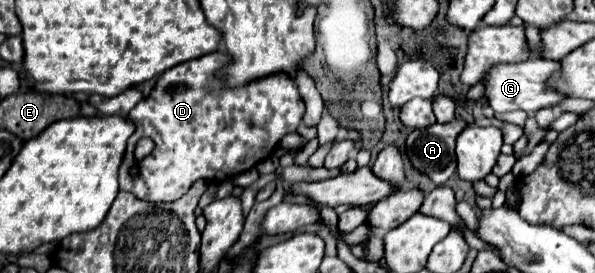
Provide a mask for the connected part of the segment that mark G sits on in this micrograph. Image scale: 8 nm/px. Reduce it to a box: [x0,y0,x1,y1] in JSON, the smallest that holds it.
[484,58,568,112]

